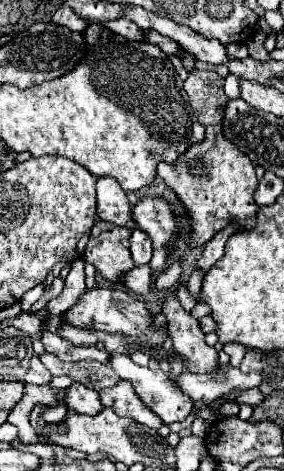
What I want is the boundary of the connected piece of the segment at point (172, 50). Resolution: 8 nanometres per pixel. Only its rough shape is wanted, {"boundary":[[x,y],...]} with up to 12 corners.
{"boundary":[[146,31],[146,41],[164,47],[168,55],[178,55],[184,49],[180,43],[156,33]]}

